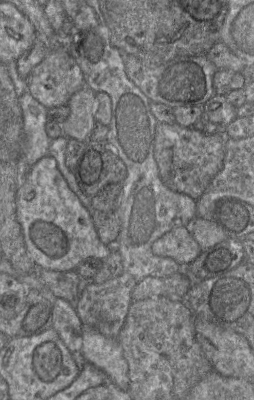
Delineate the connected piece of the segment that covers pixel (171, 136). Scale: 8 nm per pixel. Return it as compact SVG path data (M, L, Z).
M158 123L155 130L154 158L163 183L171 190L198 200L214 176L222 169L226 153L226 137L209 135L173 124Z

